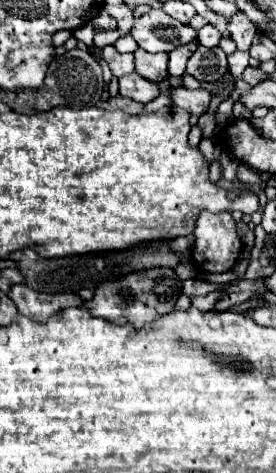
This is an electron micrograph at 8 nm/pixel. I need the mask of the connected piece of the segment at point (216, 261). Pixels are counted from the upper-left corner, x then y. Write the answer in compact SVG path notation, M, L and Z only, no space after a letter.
M202 211L194 229L192 261L206 273L224 273L234 267L242 251L236 223L230 213Z

